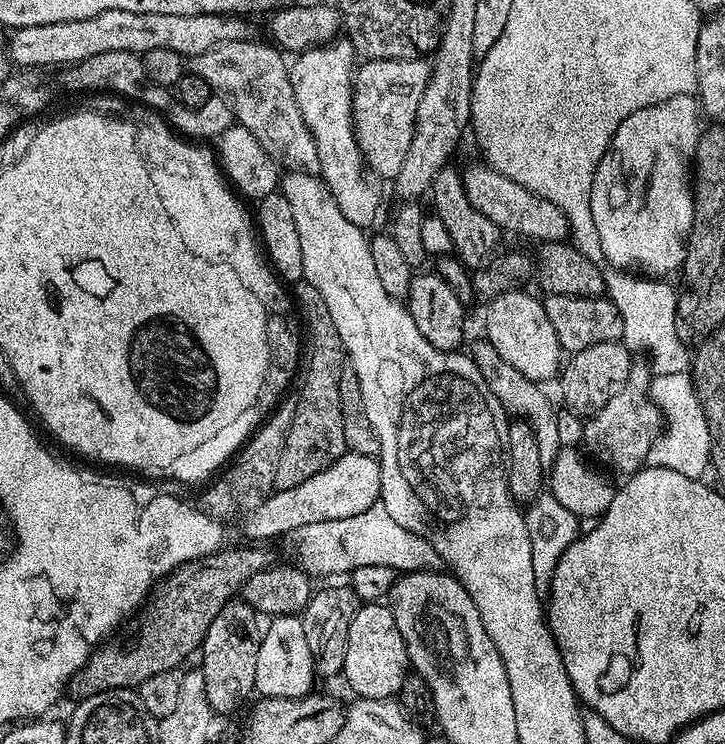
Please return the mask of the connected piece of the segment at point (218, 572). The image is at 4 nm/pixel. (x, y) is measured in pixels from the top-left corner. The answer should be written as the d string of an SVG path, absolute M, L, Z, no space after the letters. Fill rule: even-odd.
M225 546L201 560L192 560L181 568L175 568L167 578L159 581L139 613L136 640L124 640L121 644L108 642L97 647L72 677L70 692L76 698L83 698L106 690L117 692L119 688L136 690L153 674L180 668L183 660L204 643L210 622L214 622L216 615L239 593L246 578L258 574L258 570L272 567L274 557L268 546L248 547L252 548Z

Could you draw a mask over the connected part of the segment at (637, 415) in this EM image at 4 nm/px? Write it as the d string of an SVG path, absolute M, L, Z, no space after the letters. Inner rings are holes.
M633 363L626 386L602 406L593 416L587 417L584 425L585 449L592 451L591 459L605 469L631 474L645 467L650 448L662 433L662 417L656 404L649 396L650 368L647 363Z

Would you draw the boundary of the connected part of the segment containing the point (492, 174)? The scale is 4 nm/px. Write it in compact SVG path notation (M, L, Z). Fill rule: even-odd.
M479 163L470 165L462 172L464 189L478 214L490 218L490 222L494 222L497 228L505 233L529 236L530 239L536 240L535 242L564 242L569 239L570 229L566 214L558 210L554 202L546 202L546 198L535 196L530 190L518 186L514 178L506 178L506 174L494 170L491 164Z

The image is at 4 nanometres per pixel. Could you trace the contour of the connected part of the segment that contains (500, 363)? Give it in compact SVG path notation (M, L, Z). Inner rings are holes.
M486 339L480 341L470 349L472 361L478 366L482 378L486 378L486 386L490 386L490 394L498 398L498 402L508 413L509 417L524 420L532 427L534 438L538 438L538 451L542 458L542 466L548 470L556 460L556 455L562 451L562 445L558 442L558 418L556 417L557 405L552 405L552 400L543 392L541 385L535 380L526 378L520 373L519 368L510 366L498 350Z

